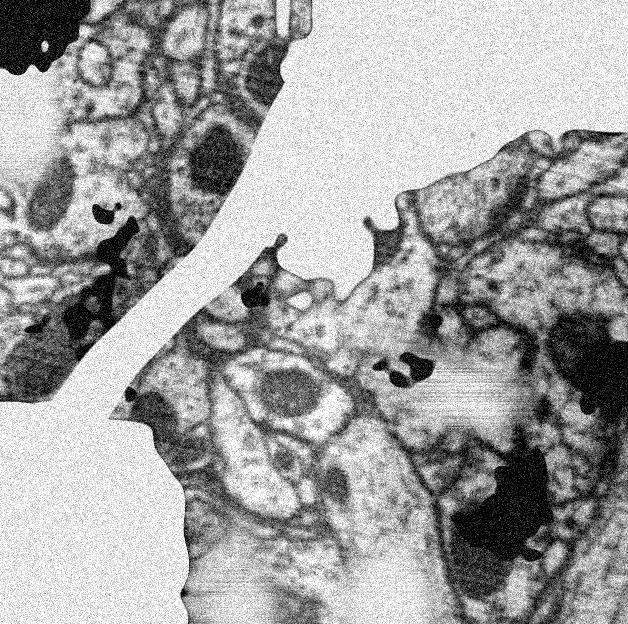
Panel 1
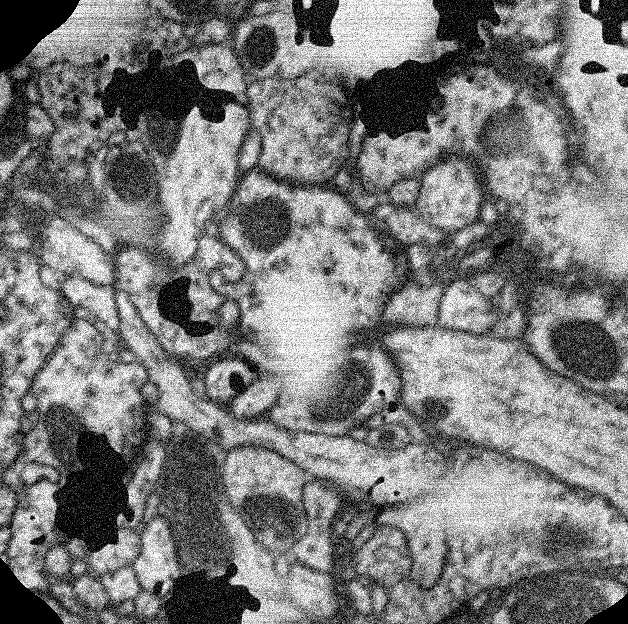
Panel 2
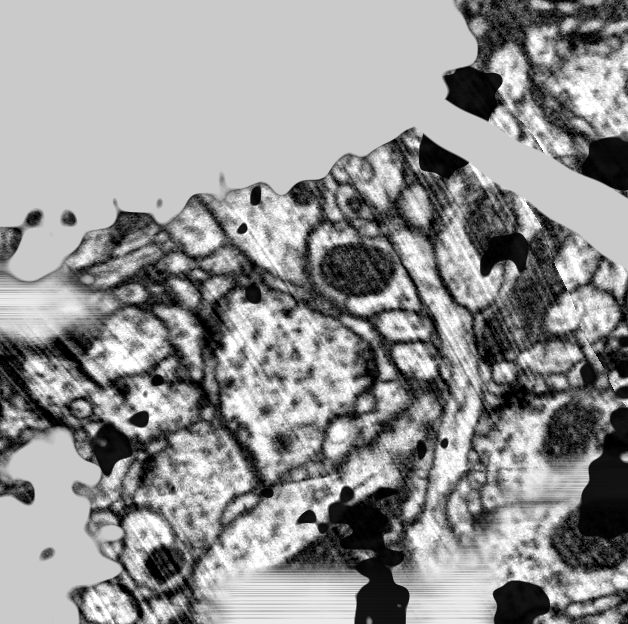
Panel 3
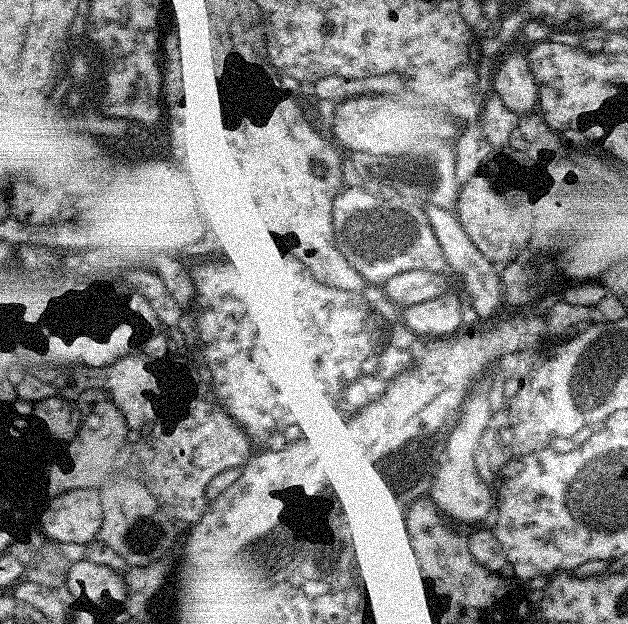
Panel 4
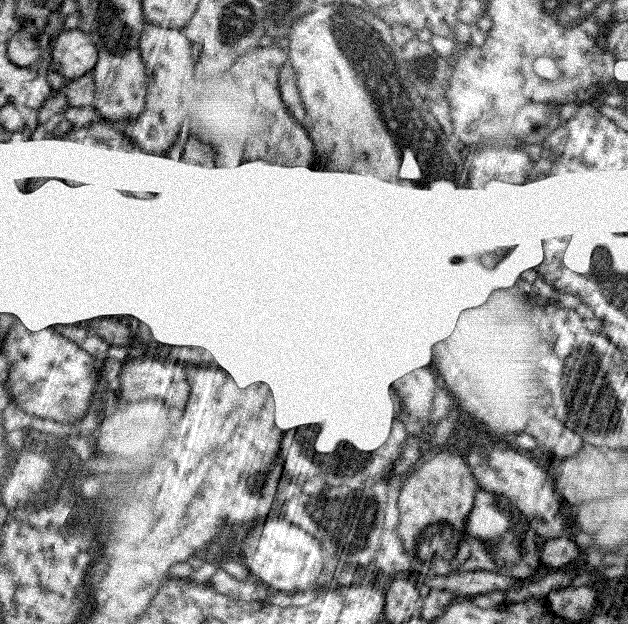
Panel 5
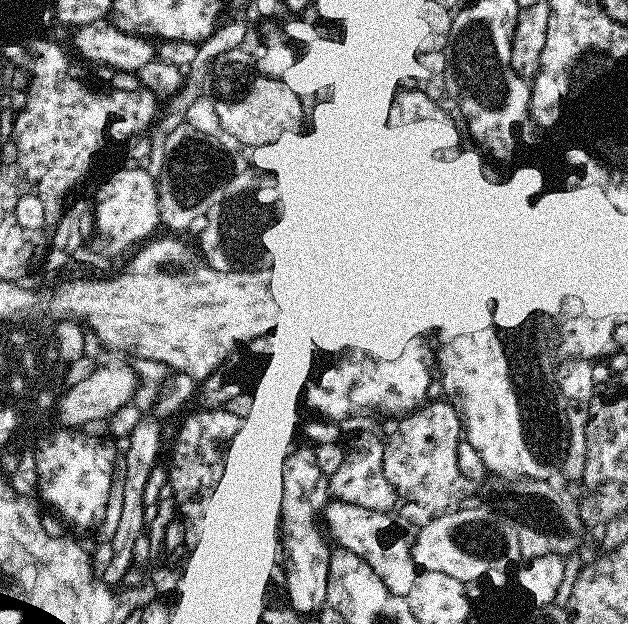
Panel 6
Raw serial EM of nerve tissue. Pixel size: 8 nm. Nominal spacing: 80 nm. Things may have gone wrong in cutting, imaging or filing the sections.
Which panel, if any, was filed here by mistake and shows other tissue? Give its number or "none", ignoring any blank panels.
none

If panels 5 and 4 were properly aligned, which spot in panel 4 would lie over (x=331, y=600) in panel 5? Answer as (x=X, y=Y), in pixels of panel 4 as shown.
(x=427, y=96)

